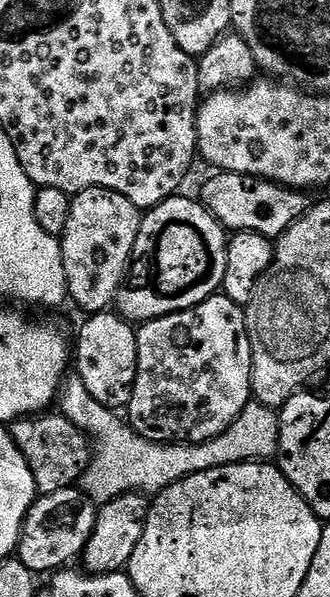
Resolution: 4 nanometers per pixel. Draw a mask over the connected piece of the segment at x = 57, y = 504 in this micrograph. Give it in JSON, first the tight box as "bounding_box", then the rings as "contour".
{"bounding_box":[18,488,97,576],"contour":[[[79,488],[59,490],[53,494],[40,494],[28,515],[24,517],[24,526],[20,530],[18,557],[26,568],[30,568],[37,576],[51,575],[53,572],[67,567],[83,555],[86,544],[94,532],[97,503],[85,496]]]}

